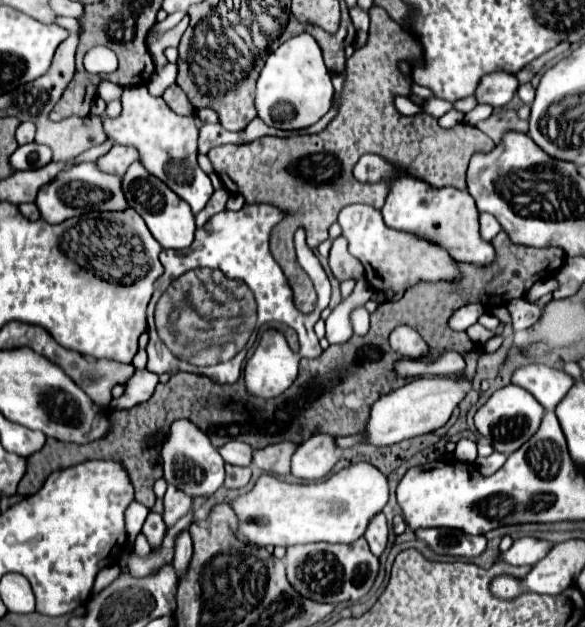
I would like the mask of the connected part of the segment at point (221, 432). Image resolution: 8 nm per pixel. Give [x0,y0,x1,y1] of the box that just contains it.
[19,231,565,509]

